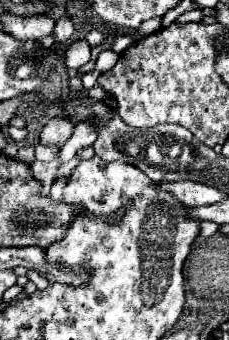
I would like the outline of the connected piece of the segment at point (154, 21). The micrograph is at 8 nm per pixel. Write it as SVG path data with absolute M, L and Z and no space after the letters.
M155 17L146 22L143 22L138 28L137 34L133 35L134 41L144 38L158 31L162 27L162 17Z

